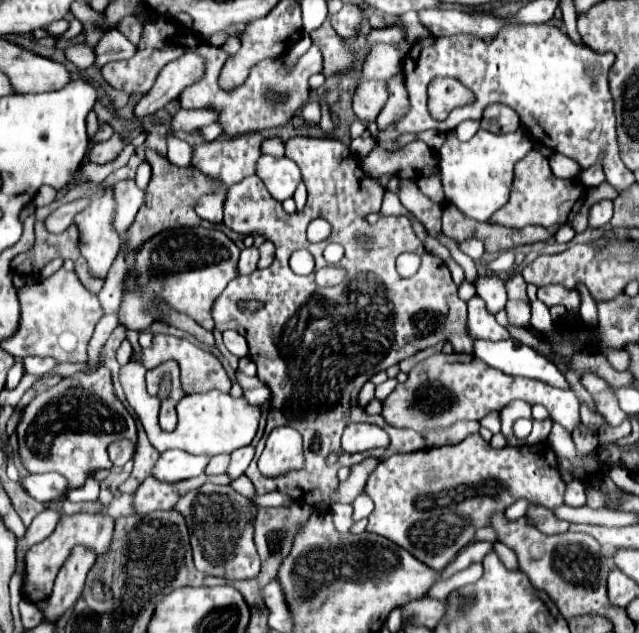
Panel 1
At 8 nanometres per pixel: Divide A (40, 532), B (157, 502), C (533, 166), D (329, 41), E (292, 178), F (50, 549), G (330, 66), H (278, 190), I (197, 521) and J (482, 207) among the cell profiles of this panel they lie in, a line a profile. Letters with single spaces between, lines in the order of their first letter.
A
B
C
D G
E H
F
I
J

